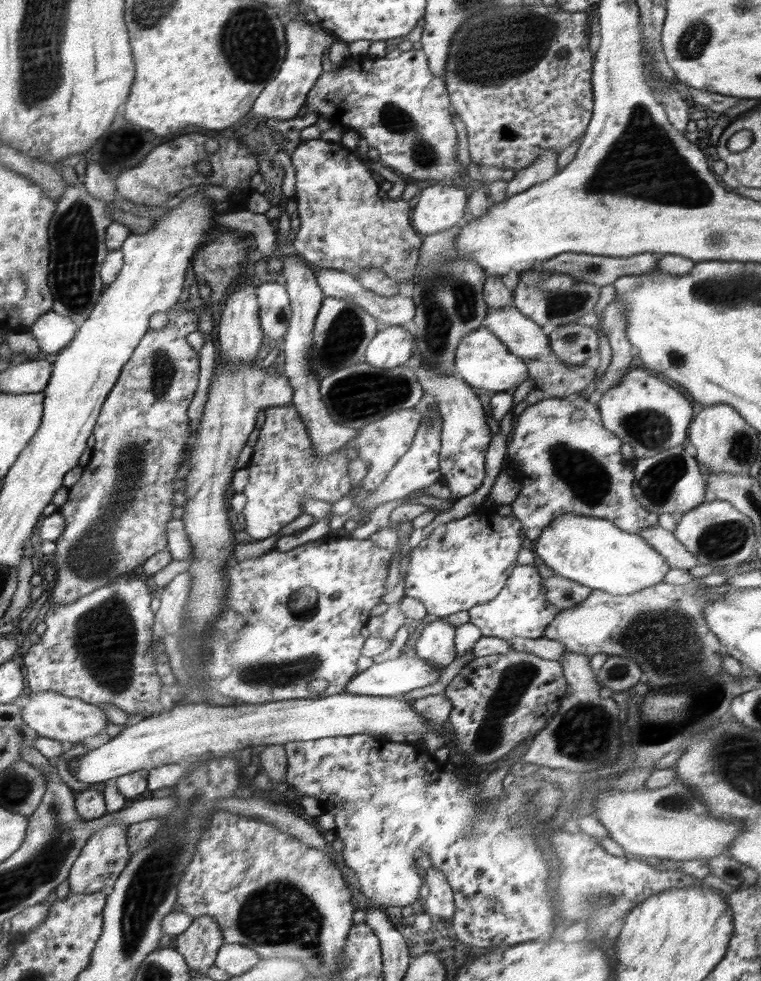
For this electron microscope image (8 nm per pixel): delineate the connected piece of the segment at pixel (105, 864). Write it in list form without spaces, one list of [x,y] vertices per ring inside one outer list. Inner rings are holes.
[[[113,824],[95,832],[85,842],[86,847],[74,861],[67,881],[69,890],[76,894],[94,894],[100,891],[110,891],[121,872],[127,868],[131,860],[131,846],[127,837],[128,824]]]

